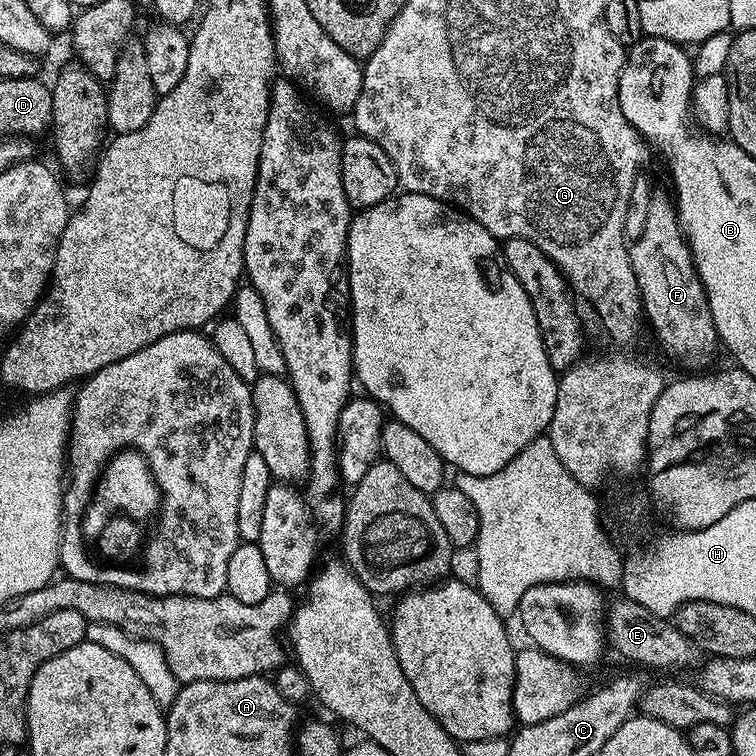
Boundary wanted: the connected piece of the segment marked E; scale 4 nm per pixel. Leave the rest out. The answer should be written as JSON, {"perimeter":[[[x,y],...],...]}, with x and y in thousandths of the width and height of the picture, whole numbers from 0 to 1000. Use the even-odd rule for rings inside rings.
{"perimeter":[[[819,791],[803,800],[802,804],[802,847],[810,857],[825,873],[837,873],[841,878],[853,878],[857,884],[910,884],[919,876],[923,869],[922,858],[915,856],[914,849],[902,840],[877,815],[866,815],[860,807],[854,807],[852,802],[844,802],[844,796],[829,791]]]}

